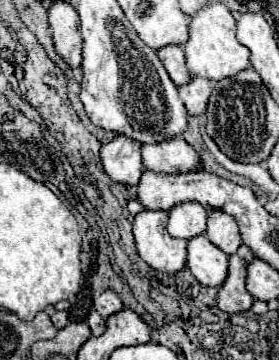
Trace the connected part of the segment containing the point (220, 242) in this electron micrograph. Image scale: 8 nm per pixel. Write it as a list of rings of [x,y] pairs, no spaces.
[[[211,210],[207,224],[209,224],[209,232],[205,232],[205,234],[225,254],[233,254],[241,246],[243,240],[241,240],[239,226],[233,216],[229,216],[221,210]]]

